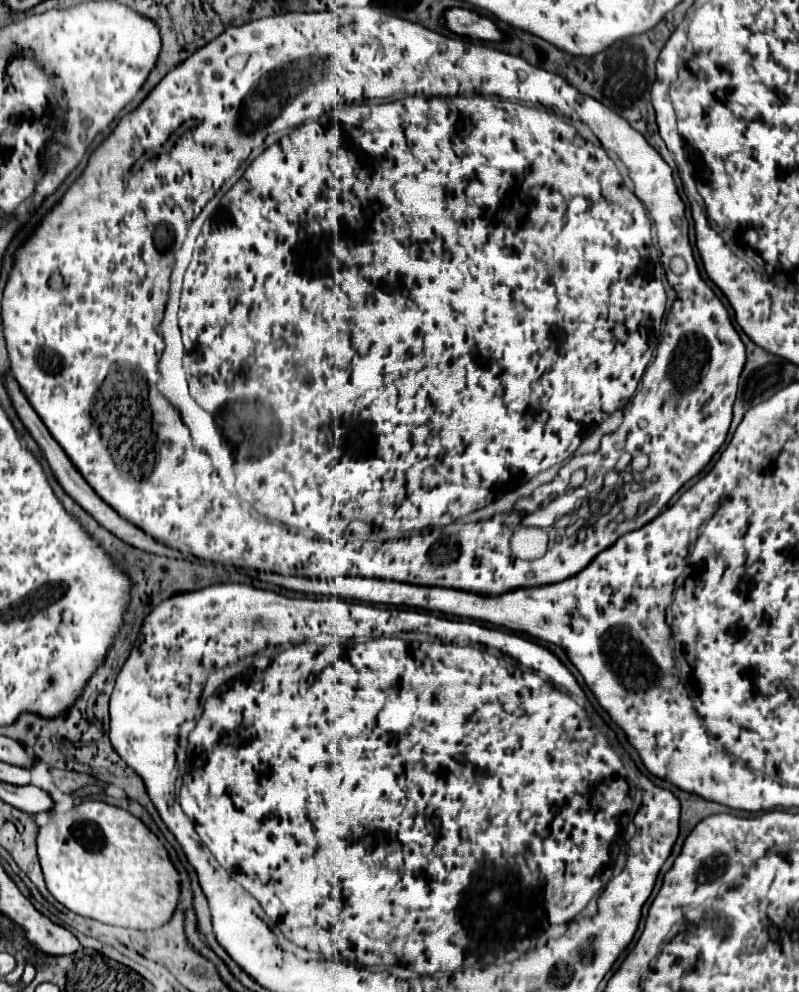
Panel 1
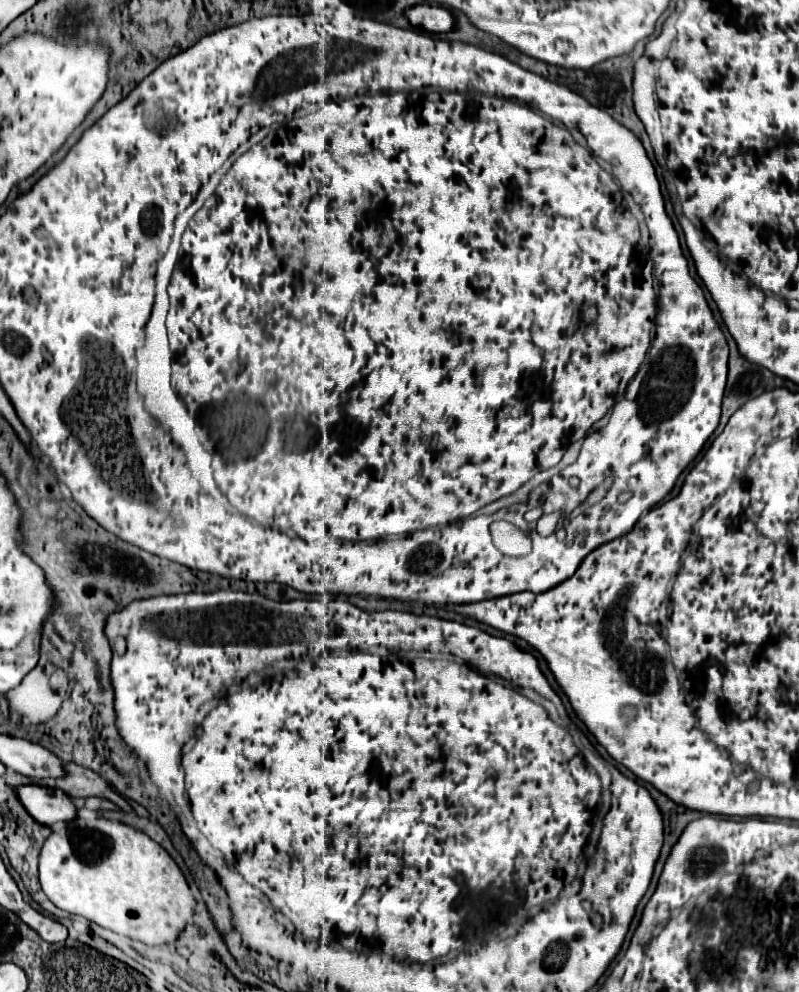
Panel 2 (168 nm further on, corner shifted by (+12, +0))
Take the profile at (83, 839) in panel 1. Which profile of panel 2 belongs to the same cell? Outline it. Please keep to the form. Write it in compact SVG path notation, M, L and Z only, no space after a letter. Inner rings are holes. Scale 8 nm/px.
M72 820L52 826L50 838L40 854L40 884L44 894L70 914L78 914L116 934L144 942L148 946L172 944L186 930L196 910L196 898L170 854L144 832L114 820Z

